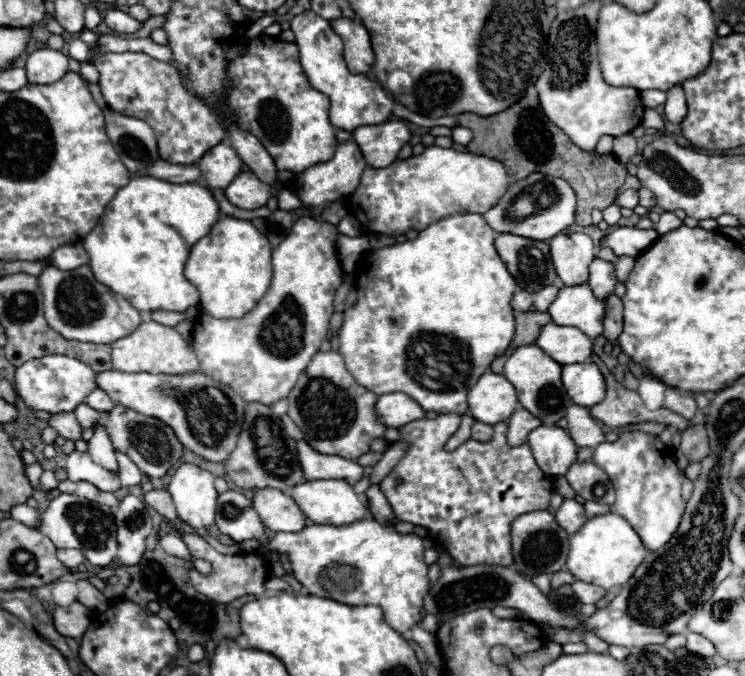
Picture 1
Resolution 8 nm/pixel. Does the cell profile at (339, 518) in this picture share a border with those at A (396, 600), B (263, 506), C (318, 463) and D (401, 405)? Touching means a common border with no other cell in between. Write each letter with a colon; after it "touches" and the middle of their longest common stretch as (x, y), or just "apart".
A: touches (341, 525)
B: touches (297, 505)
C: touches (330, 479)
D: apart

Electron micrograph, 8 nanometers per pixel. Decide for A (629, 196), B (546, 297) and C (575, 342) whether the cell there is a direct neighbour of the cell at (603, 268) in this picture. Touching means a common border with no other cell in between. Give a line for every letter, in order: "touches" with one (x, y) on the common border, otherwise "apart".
A: apart
B: apart
C: apart

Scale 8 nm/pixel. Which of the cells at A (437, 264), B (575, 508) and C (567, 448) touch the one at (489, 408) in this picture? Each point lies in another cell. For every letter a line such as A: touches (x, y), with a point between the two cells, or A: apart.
A: touches (471, 387)
B: apart
C: apart

